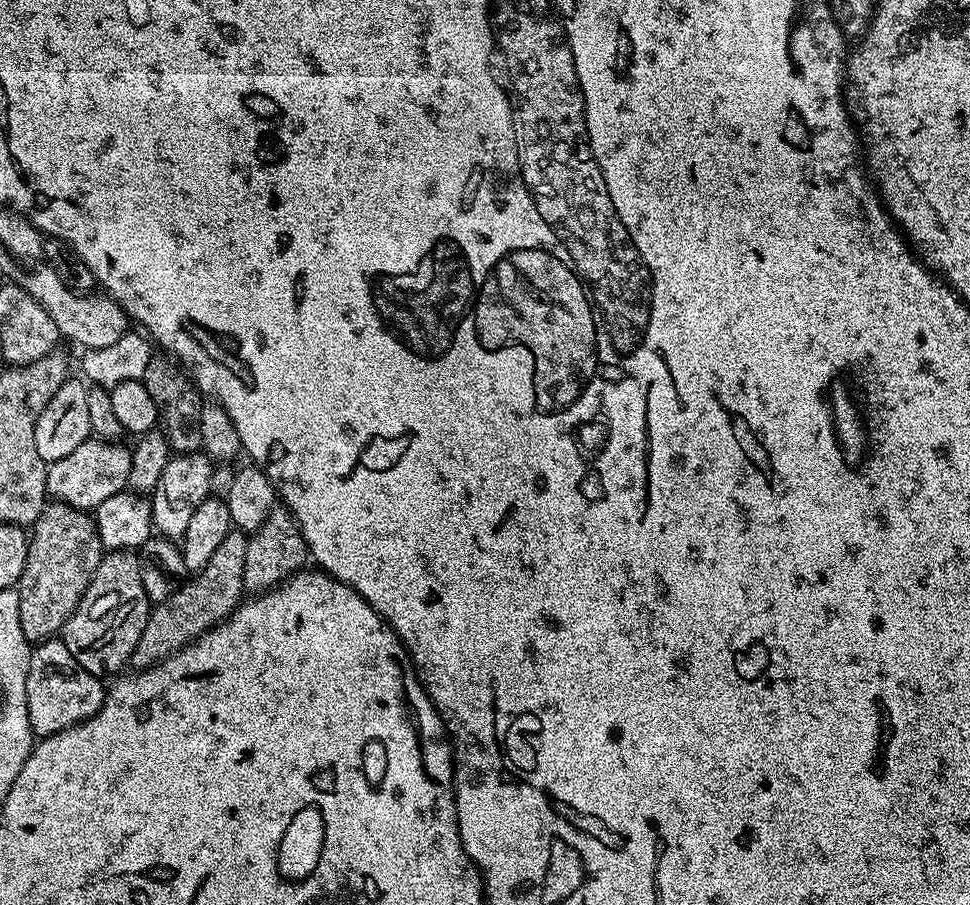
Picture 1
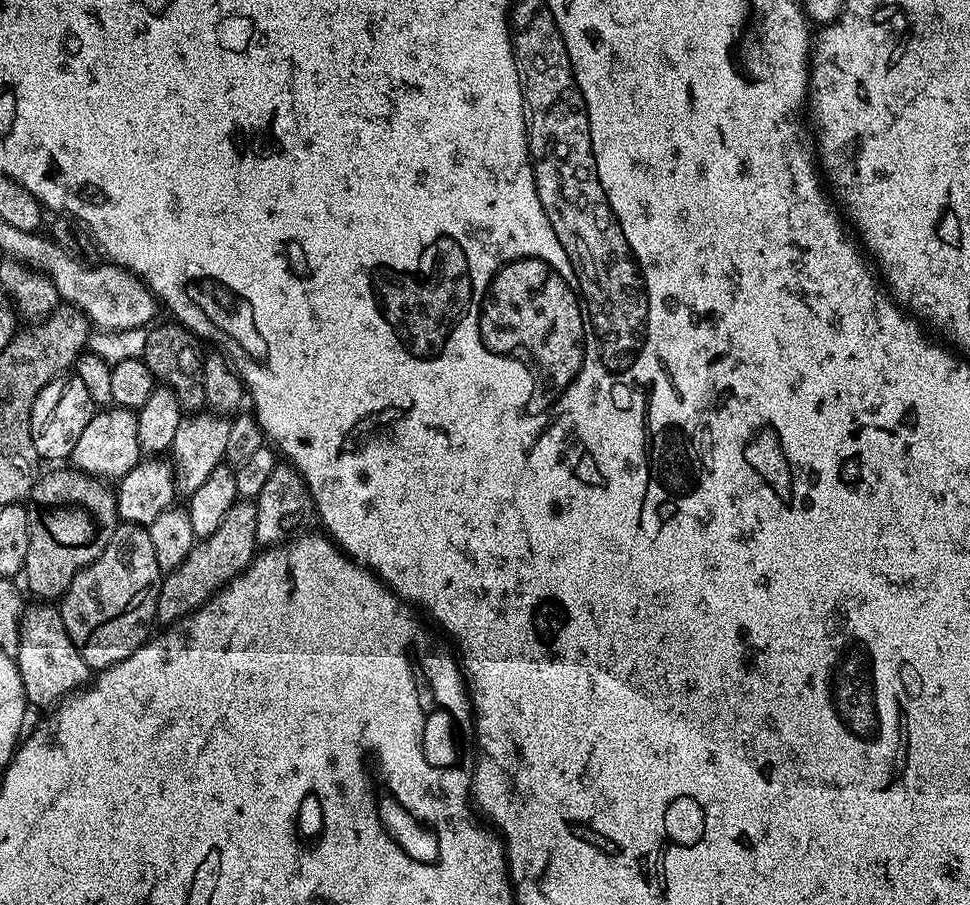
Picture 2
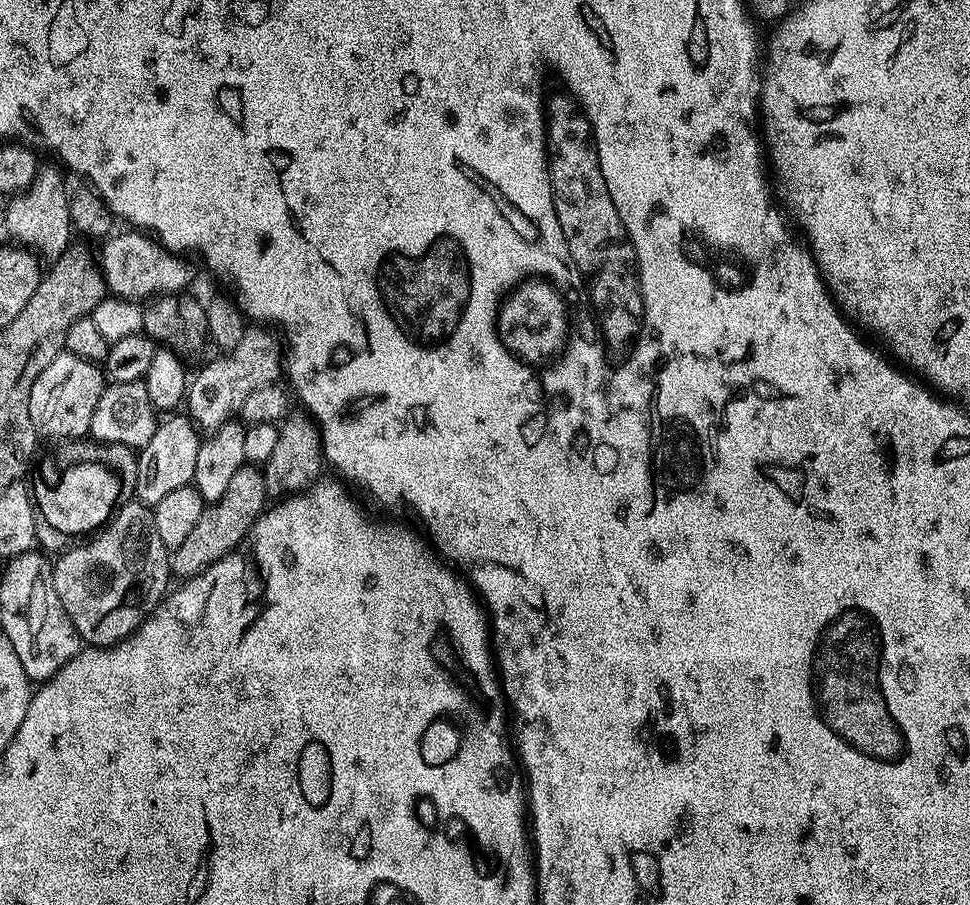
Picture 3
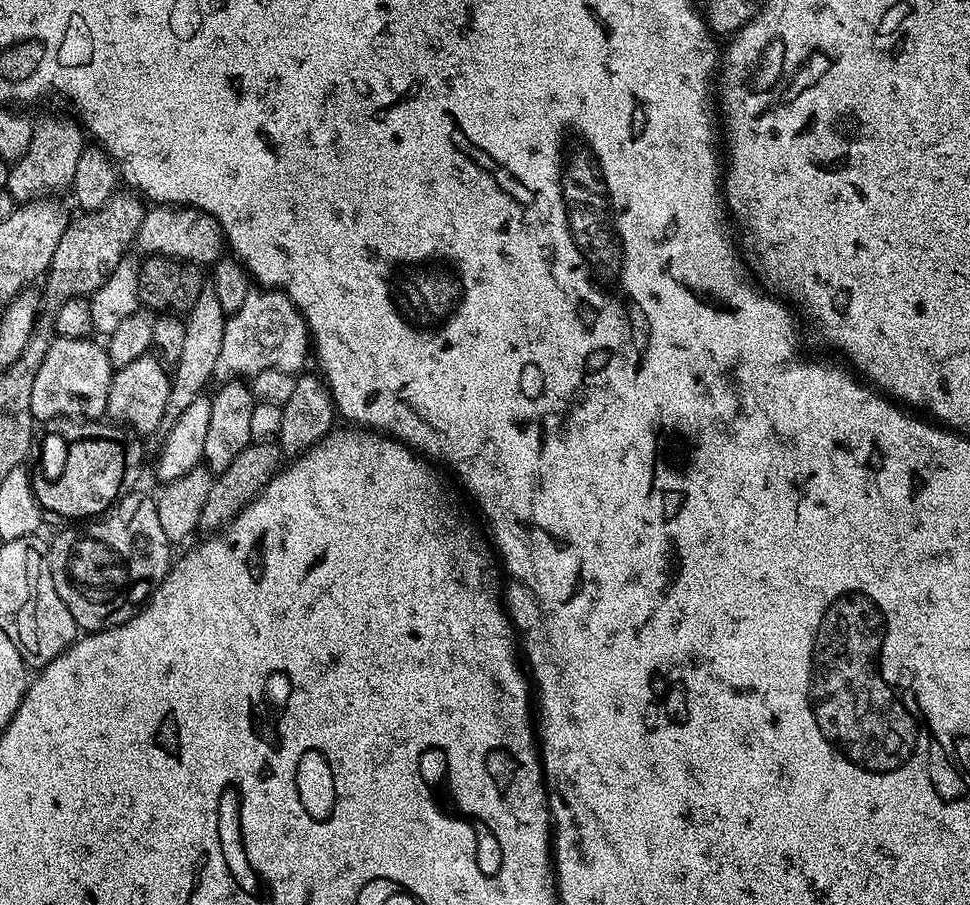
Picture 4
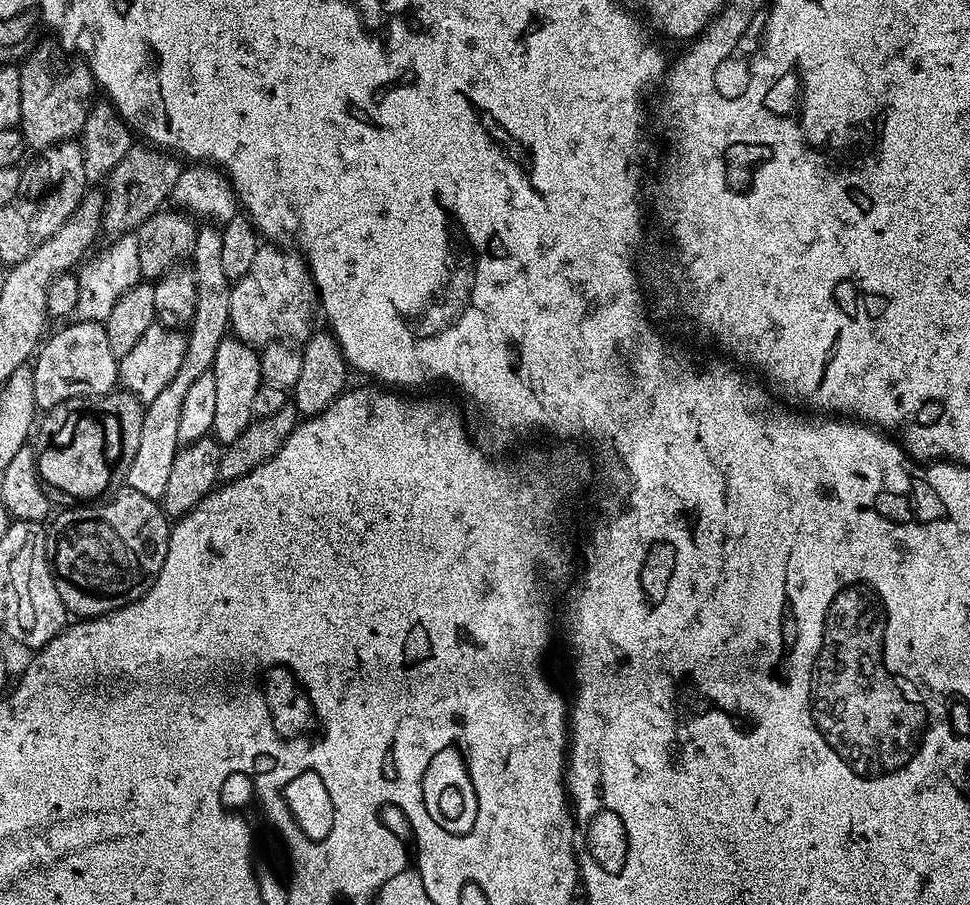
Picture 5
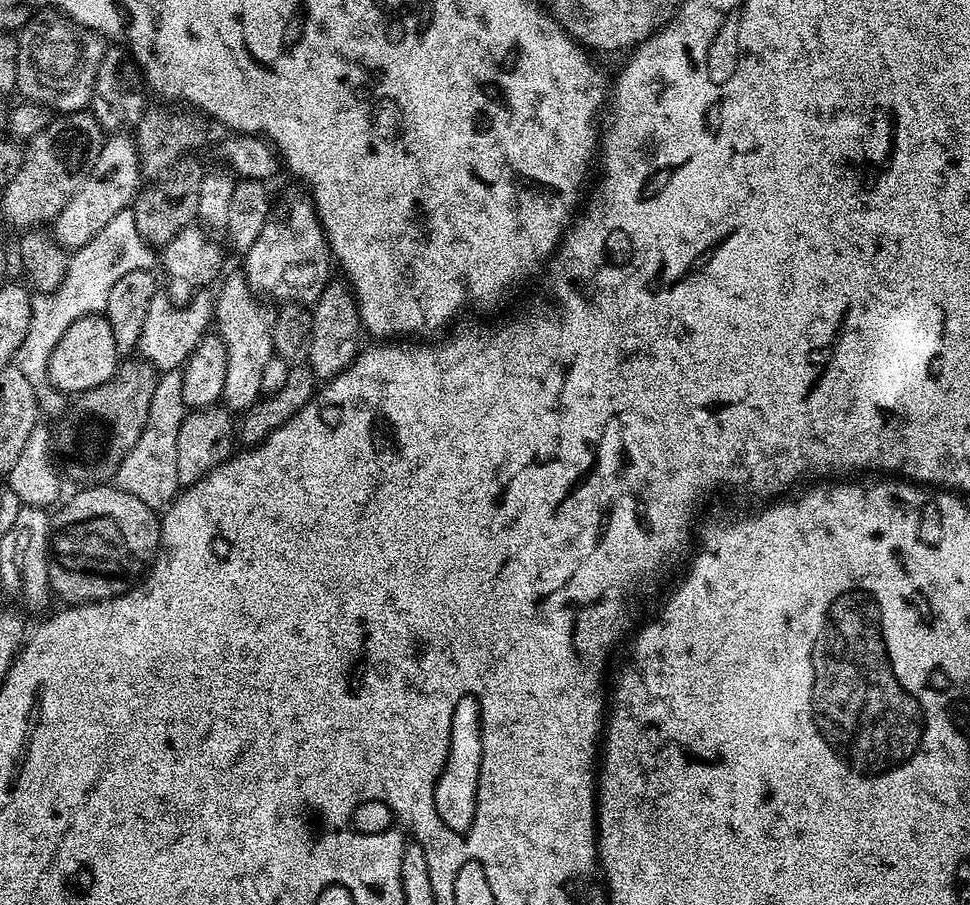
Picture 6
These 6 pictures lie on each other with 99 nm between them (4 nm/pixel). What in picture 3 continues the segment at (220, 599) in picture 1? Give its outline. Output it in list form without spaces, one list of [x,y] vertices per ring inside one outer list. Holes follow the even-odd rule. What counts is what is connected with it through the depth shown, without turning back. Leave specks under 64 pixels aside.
[[[241,466],[234,474],[234,478],[230,478],[226,494],[222,494],[222,498],[218,498],[211,506],[205,507],[204,513],[198,518],[190,534],[186,534],[182,546],[171,549],[171,575],[180,576],[179,578],[196,576],[215,560],[221,560],[228,553],[235,552],[260,517],[260,513],[265,511],[264,500],[268,499],[263,471],[256,466]]]

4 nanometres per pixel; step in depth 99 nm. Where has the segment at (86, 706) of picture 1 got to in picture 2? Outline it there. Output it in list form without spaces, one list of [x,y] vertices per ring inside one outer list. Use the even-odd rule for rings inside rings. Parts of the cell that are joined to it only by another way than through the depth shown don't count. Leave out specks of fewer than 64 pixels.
[[[32,602],[20,613],[20,644],[15,653],[16,665],[22,674],[24,698],[33,709],[51,709],[65,696],[85,687],[90,680],[90,670],[82,662],[82,654],[70,642],[66,626],[60,617],[59,607],[48,602]]]

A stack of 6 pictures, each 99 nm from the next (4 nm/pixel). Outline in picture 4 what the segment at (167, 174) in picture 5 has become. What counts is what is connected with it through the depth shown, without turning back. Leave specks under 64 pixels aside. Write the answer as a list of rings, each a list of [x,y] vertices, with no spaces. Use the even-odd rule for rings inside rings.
[[[120,190],[97,212],[84,212],[77,220],[75,217],[62,234],[58,250],[54,250],[52,264],[46,273],[48,285],[42,288],[43,295],[59,306],[63,300],[84,298],[101,288],[121,264],[123,256],[120,255],[131,246],[132,240],[134,244],[139,237],[145,211],[145,201],[139,195]]]

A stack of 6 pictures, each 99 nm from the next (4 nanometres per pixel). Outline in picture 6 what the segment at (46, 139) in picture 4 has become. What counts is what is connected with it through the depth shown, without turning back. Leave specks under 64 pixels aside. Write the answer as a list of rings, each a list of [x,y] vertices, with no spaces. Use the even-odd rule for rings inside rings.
[[[43,11],[19,29],[15,91],[24,95],[25,101],[45,104],[56,114],[83,112],[92,103],[98,66],[106,51],[105,37],[75,24],[63,12]]]

